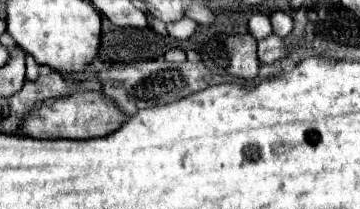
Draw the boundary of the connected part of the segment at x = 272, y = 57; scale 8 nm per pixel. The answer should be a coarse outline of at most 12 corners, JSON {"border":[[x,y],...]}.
{"border":[[278,35],[258,41],[260,63],[288,57],[288,47]]}

